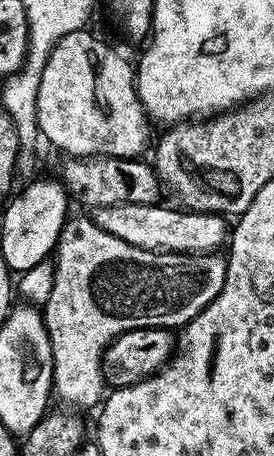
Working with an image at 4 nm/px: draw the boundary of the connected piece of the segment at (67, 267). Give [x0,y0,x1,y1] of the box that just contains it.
[43,216,228,410]

